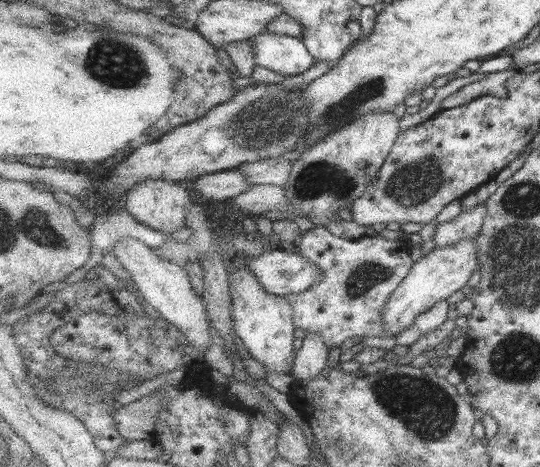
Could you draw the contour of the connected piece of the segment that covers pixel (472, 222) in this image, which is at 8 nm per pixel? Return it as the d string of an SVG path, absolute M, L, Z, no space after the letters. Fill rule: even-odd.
M468 202L457 217L437 226L433 236L435 248L448 248L462 240L474 240L481 233L486 215L486 202L478 205Z

